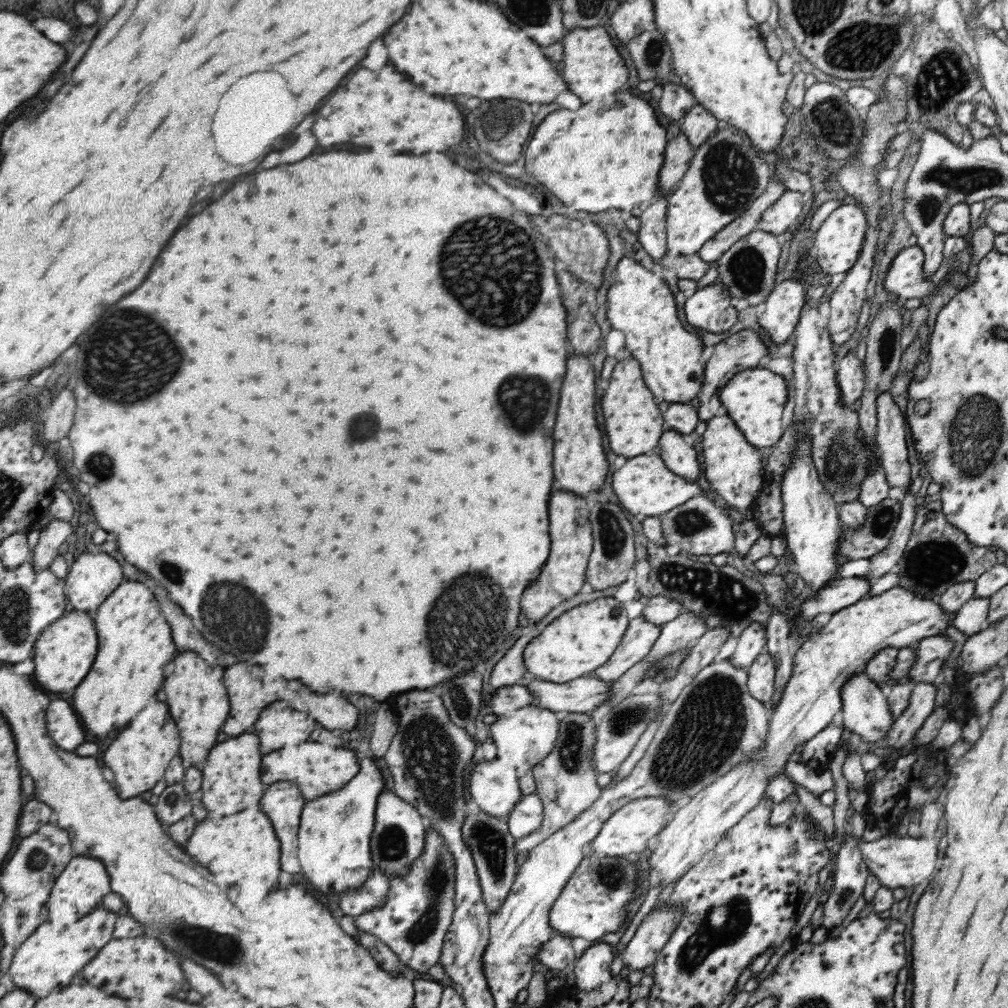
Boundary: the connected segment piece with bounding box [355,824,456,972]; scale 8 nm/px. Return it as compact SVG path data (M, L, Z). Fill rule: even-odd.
M426 824L425 850L404 876L392 876L384 906L355 917L360 931L378 937L398 955L404 966L427 972L440 958L444 936L455 912L455 863L444 839Z

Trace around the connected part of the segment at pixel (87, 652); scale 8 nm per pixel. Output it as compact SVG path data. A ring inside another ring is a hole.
M73 610L42 630L42 634L34 644L32 658L35 666L31 676L39 686L42 684L52 692L75 690L92 668L96 652L98 652L98 633L94 618L84 611Z

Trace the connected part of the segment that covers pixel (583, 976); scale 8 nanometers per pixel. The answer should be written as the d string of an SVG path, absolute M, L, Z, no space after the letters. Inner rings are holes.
M606 941L588 947L575 962L575 985L579 990L592 990L609 977L615 946Z

